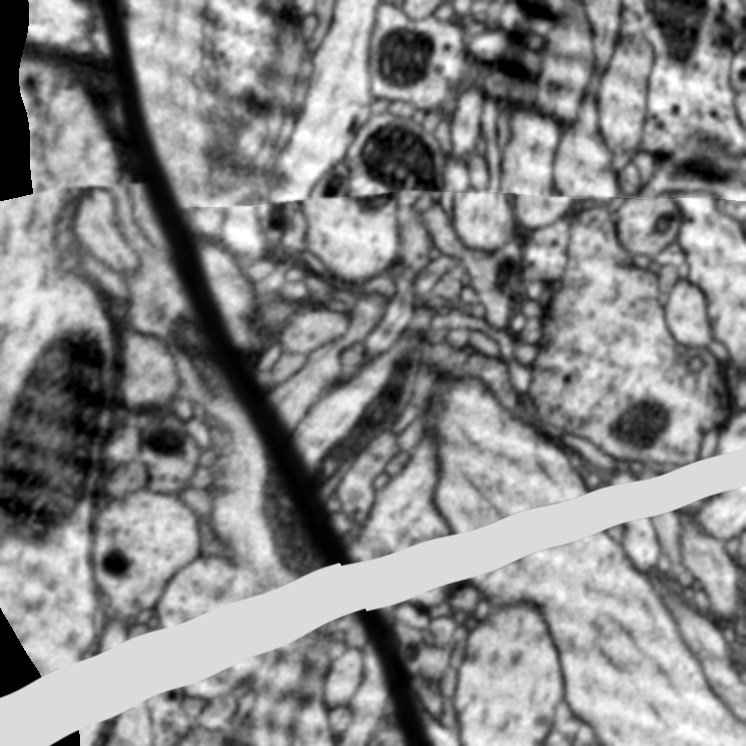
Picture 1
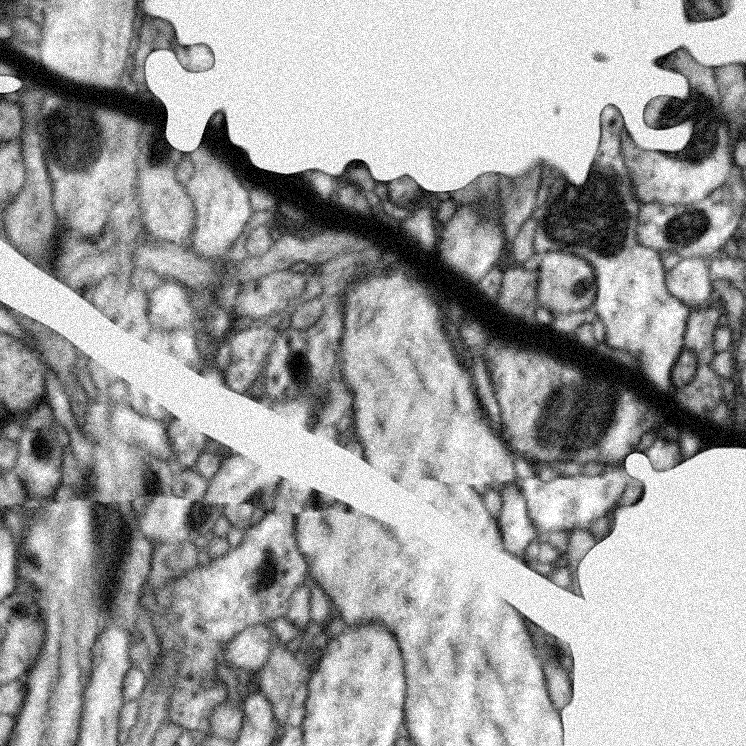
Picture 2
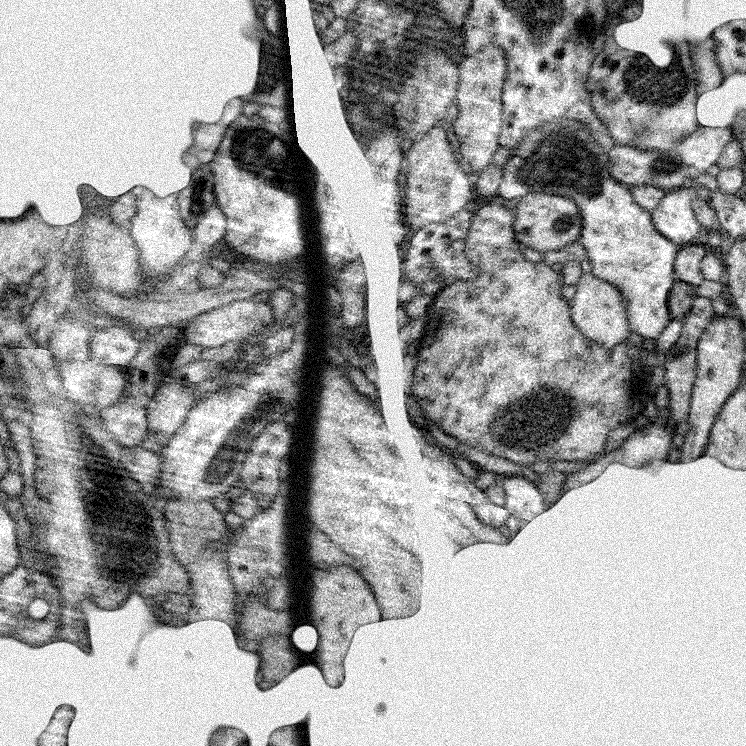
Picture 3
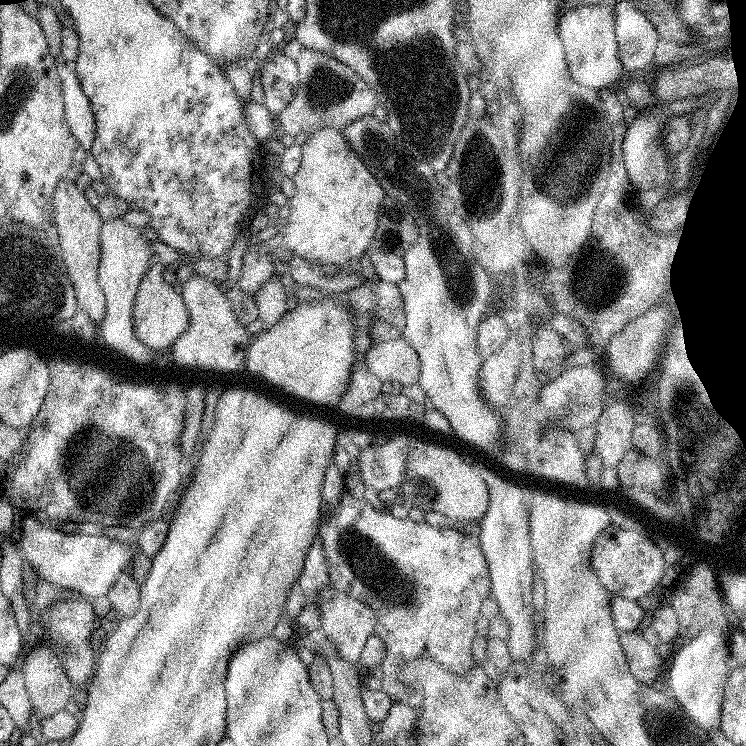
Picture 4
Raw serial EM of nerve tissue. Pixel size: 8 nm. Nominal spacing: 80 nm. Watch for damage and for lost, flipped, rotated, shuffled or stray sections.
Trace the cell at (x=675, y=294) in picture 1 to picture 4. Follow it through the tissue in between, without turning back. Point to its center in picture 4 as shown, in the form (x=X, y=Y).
(x=16, y=386)

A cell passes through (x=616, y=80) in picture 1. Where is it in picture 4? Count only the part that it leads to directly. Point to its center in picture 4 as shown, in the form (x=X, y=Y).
(x=79, y=228)

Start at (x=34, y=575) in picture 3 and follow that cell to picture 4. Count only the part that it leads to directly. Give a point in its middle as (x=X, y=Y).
(x=630, y=564)

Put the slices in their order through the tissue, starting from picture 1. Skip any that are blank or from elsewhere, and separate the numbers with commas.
1, 3, 2, 4

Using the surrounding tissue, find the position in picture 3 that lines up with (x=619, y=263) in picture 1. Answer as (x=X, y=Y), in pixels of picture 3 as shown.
(x=517, y=259)

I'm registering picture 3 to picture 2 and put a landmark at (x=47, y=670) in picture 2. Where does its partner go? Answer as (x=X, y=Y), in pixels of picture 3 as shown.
(x=63, y=634)

